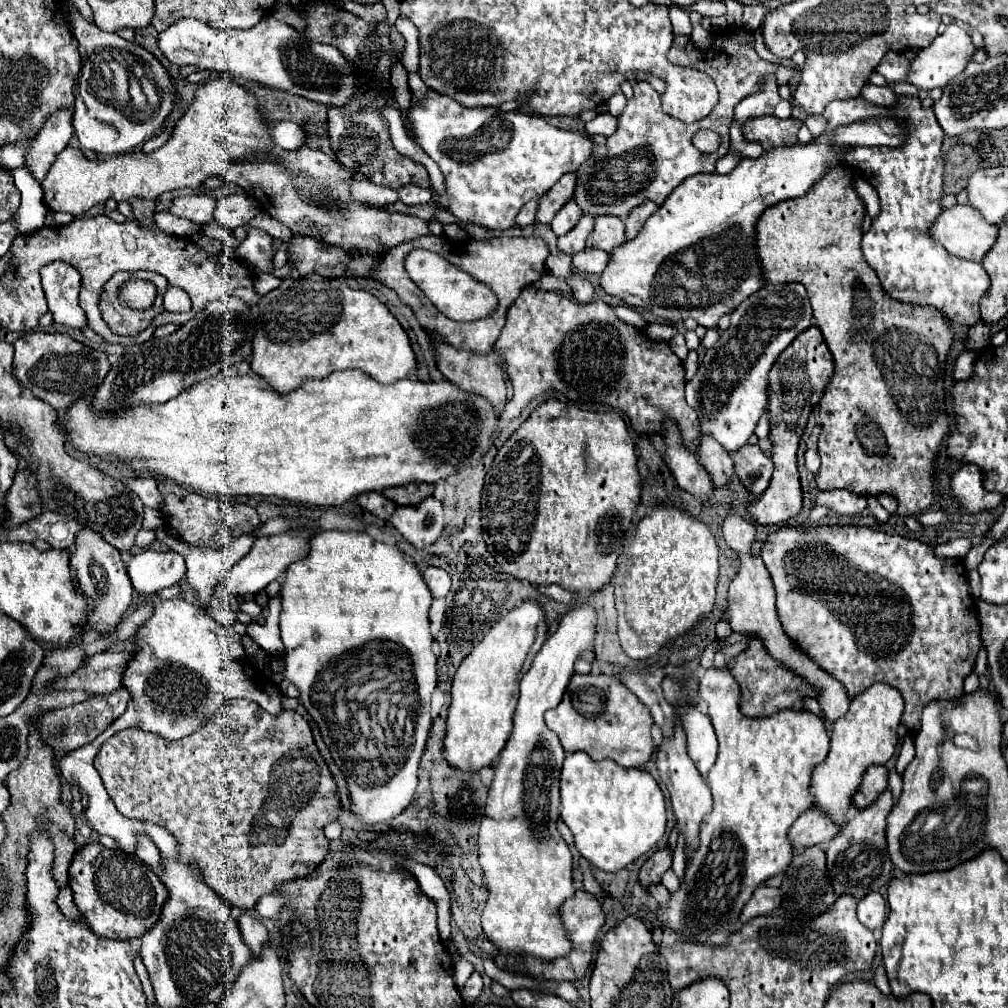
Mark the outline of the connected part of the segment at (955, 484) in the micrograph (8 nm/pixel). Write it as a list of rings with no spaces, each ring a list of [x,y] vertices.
[[[962,465],[952,481],[950,481],[952,495],[958,499],[962,513],[980,513],[996,509],[1004,495],[990,493],[982,487],[982,473],[976,465]]]

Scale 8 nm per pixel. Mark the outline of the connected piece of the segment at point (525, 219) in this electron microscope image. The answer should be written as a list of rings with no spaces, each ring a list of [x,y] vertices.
[[[532,199],[530,203],[526,203],[526,205],[520,209],[518,217],[516,217],[516,225],[518,225],[518,227],[534,225],[534,221],[536,221],[536,207],[538,207],[538,199]]]

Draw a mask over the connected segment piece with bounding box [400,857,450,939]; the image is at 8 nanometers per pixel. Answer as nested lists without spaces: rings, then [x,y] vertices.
[[[410,857],[402,859],[400,863],[402,863],[402,867],[410,869],[410,873],[414,875],[414,879],[420,885],[420,891],[424,895],[428,895],[436,903],[440,937],[450,939],[450,895],[448,895],[448,891],[444,887],[444,881],[436,875],[436,871],[432,867],[422,865],[422,863],[418,863],[418,861],[410,859]]]

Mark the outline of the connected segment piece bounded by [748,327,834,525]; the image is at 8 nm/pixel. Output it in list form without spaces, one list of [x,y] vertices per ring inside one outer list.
[[[808,327],[774,363],[768,375],[768,411],[770,411],[770,443],[772,443],[772,463],[774,473],[770,479],[768,489],[762,497],[754,499],[748,507],[754,521],[760,525],[778,525],[786,519],[794,517],[802,509],[802,489],[800,489],[800,475],[798,475],[798,461],[796,451],[800,437],[806,429],[808,415],[820,403],[824,395],[824,387],[834,373],[834,359],[830,349],[824,343],[824,337],[818,327]]]

